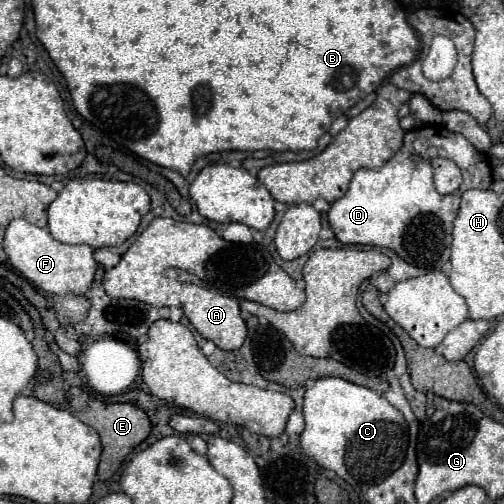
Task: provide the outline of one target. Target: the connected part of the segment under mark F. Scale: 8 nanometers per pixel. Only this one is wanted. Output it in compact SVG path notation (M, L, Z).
M14 219L3 241L3 250L8 255L8 263L28 282L46 293L56 295L84 295L94 281L97 263L94 261L94 249L88 245L66 245L56 241L48 229L36 227L26 219Z

